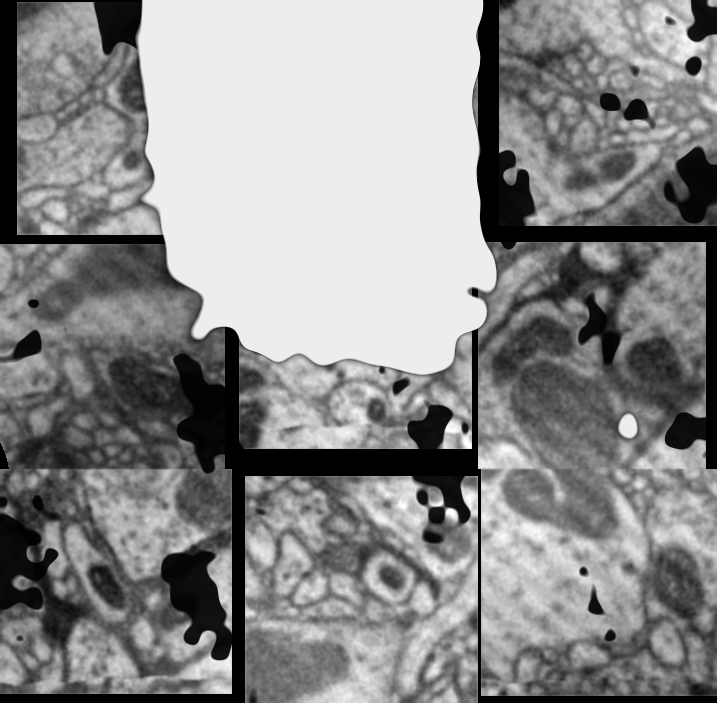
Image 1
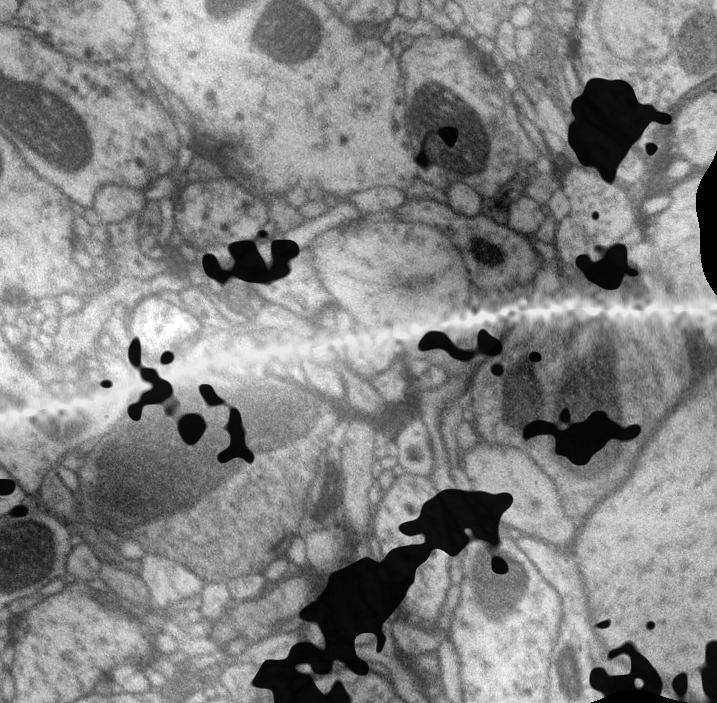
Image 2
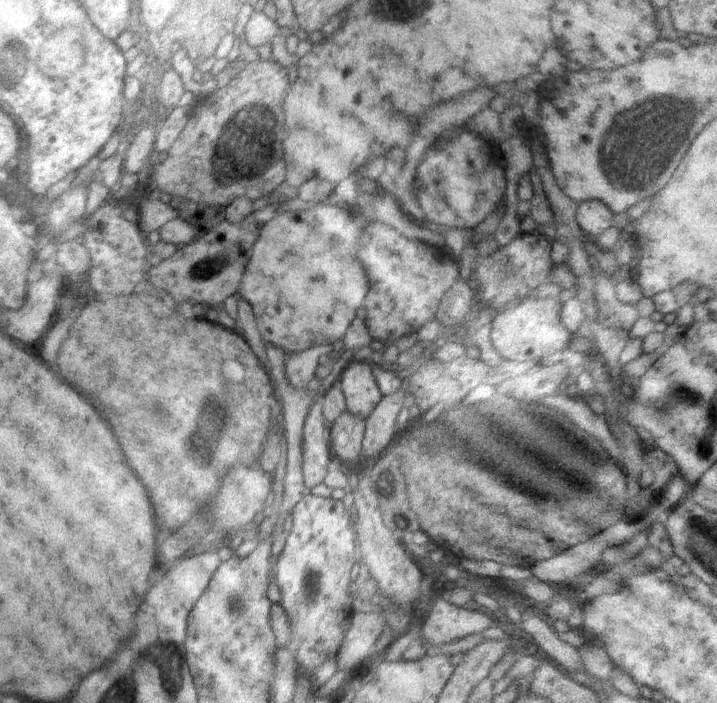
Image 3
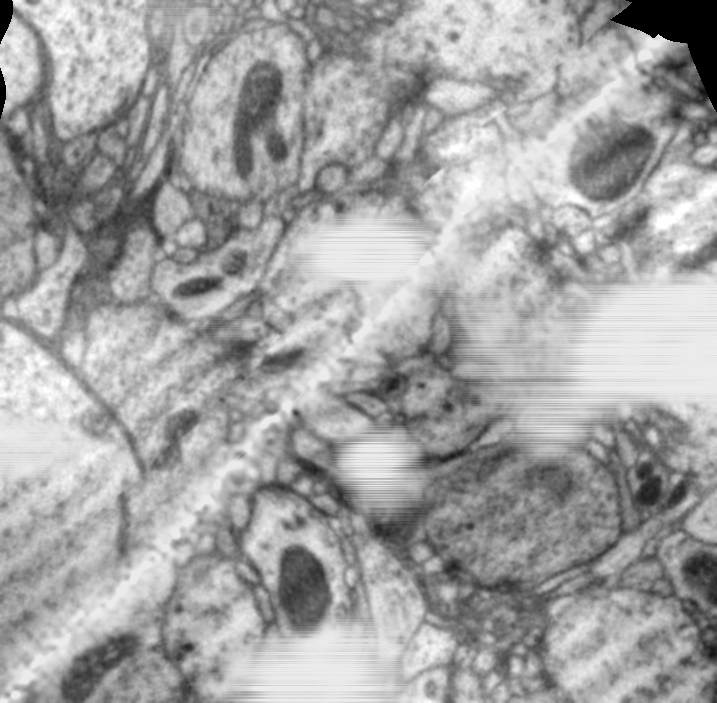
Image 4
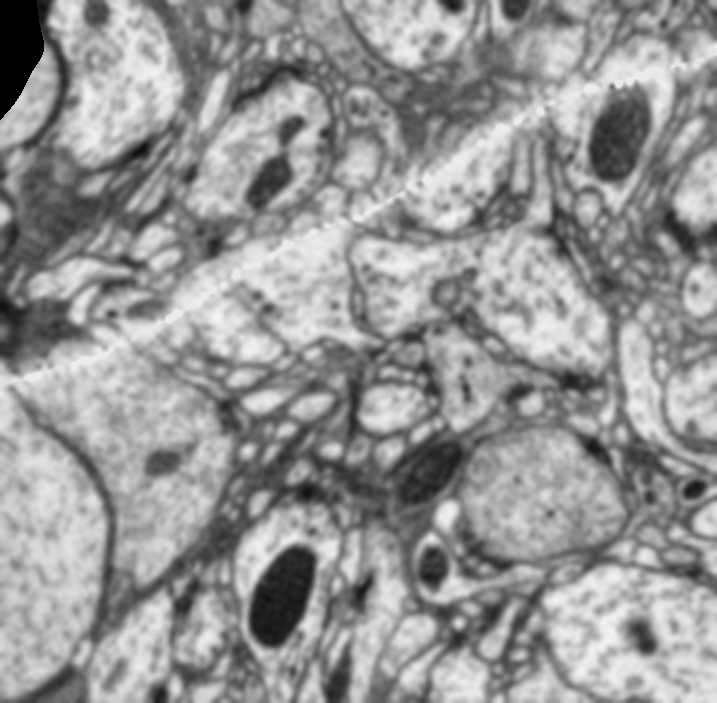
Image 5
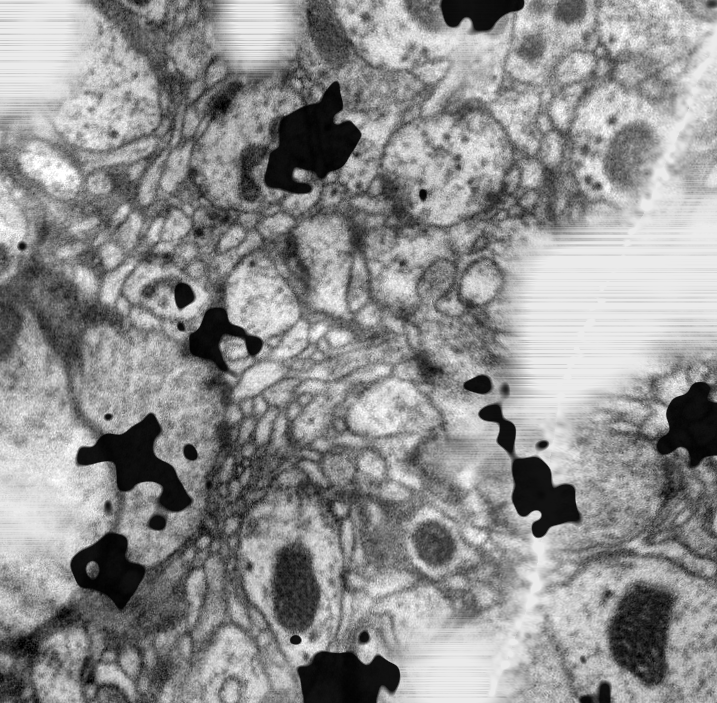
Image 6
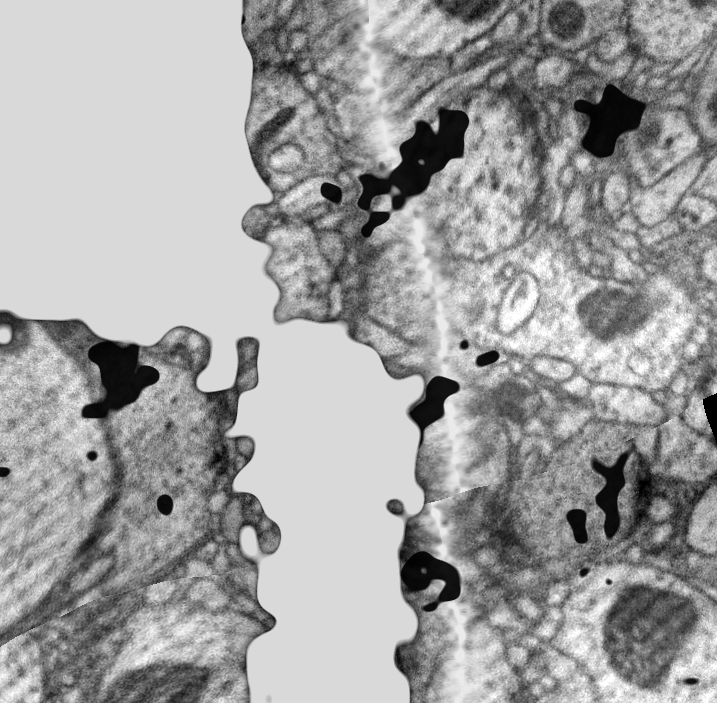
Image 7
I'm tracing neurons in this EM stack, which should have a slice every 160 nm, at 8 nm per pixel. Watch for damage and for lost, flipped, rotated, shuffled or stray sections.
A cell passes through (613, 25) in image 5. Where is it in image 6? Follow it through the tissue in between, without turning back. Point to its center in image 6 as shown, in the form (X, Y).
(559, 109)

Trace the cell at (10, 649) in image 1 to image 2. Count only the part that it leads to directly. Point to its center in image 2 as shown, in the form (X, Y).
(527, 216)

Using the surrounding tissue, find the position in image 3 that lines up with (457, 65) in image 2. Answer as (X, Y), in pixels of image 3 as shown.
(229, 85)

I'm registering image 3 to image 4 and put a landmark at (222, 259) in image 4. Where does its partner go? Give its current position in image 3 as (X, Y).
(204, 254)

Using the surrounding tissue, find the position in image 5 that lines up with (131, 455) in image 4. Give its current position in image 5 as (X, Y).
(98, 489)

